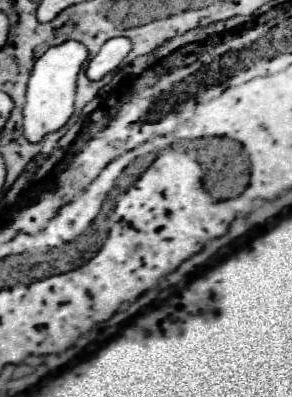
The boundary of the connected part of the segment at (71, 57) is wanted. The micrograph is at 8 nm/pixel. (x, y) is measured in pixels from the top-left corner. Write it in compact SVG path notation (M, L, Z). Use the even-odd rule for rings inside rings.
M68 40L66 44L46 50L34 64L28 80L26 104L24 104L24 136L28 142L40 142L46 134L60 130L74 112L76 76L82 64L88 60L88 52L82 44Z

